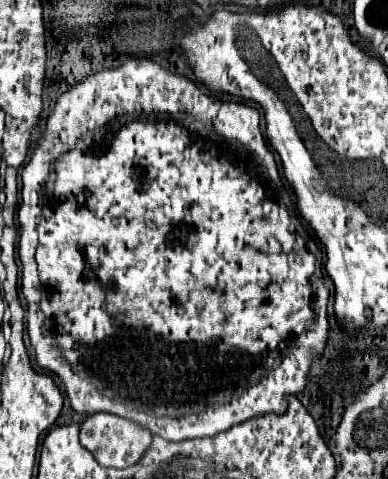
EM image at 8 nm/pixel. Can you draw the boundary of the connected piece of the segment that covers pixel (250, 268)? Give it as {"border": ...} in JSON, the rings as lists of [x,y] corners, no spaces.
{"border":[[[130,58],[120,68],[100,70],[98,74],[84,78],[80,84],[58,98],[54,112],[46,120],[44,136],[40,138],[36,152],[22,169],[22,182],[22,202],[18,207],[17,218],[19,257],[22,263],[26,261],[23,260],[25,256],[33,255],[36,258],[35,270],[34,262],[22,265],[21,292],[30,305],[28,336],[36,352],[36,362],[60,376],[66,386],[68,400],[76,412],[114,412],[116,404],[128,412],[142,410],[144,414],[130,412],[122,414],[122,418],[136,422],[140,420],[140,424],[146,424],[152,434],[178,442],[188,438],[214,436],[216,432],[224,432],[234,424],[254,416],[270,412],[282,414],[288,408],[286,396],[304,390],[310,364],[316,356],[322,354],[328,338],[327,304],[330,292],[324,286],[314,288],[314,254],[308,252],[306,240],[296,232],[286,204],[278,198],[282,184],[274,156],[260,132],[260,114],[256,108],[224,102],[216,96],[204,94],[192,80],[172,74],[152,60]]]}

